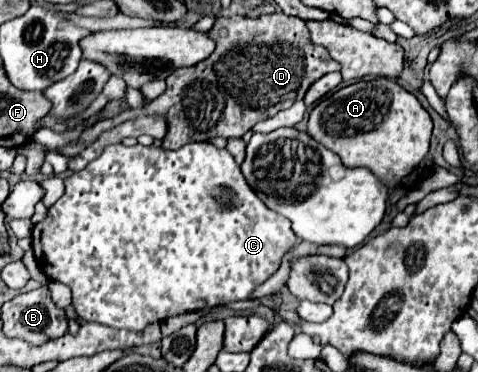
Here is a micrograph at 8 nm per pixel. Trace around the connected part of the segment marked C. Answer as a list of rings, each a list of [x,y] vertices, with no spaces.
[[[122,143],[108,145],[94,161],[90,161],[80,173],[72,173],[66,181],[66,193],[48,209],[48,217],[34,225],[32,229],[32,249],[40,269],[44,269],[46,277],[52,281],[60,281],[72,289],[72,305],[76,305],[78,317],[84,321],[94,321],[100,325],[108,325],[114,329],[130,329],[142,331],[146,325],[154,321],[164,321],[168,317],[200,311],[206,307],[216,307],[226,301],[248,299],[254,287],[264,283],[276,269],[280,267],[282,257],[294,247],[296,235],[290,229],[290,221],[274,211],[270,211],[244,181],[240,167],[234,157],[226,149],[216,149],[212,143],[188,143],[178,151],[166,151],[162,147],[144,147],[136,143],[134,147],[126,147]]]

